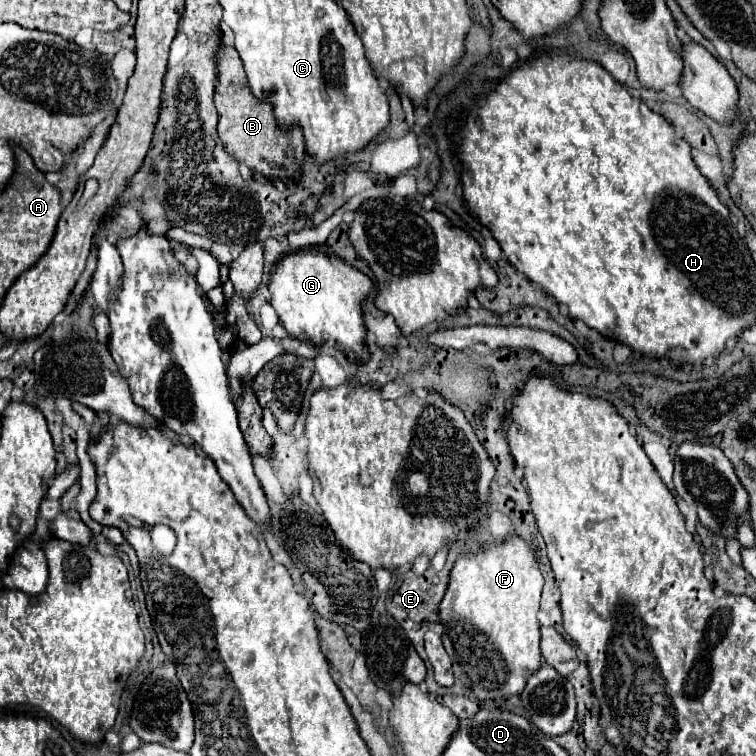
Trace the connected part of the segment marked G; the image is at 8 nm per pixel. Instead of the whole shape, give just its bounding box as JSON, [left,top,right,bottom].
[268,248,374,364]

